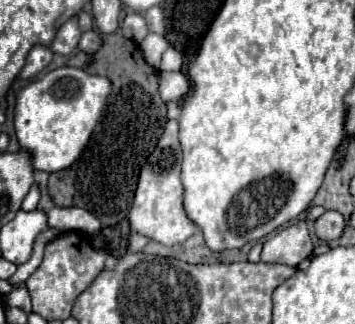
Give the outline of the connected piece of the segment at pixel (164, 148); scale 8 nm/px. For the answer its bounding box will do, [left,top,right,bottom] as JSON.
[129,121,199,245]

